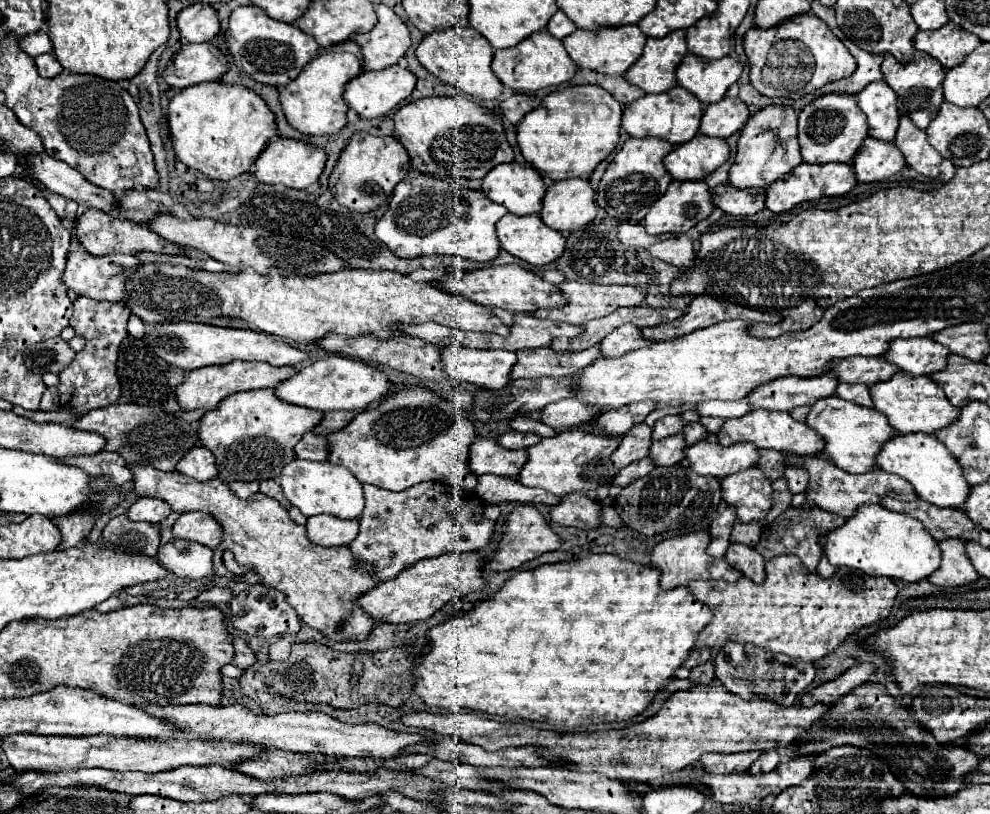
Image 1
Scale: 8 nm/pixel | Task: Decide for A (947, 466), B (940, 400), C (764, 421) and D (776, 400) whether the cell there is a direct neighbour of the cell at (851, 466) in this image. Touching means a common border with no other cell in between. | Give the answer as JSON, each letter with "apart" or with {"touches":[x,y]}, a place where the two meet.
{"A":{"touches":[881,447]},"B":{"touches":[885,417]},"C":{"touches":[817,433]},"D":{"touches":[821,397]}}

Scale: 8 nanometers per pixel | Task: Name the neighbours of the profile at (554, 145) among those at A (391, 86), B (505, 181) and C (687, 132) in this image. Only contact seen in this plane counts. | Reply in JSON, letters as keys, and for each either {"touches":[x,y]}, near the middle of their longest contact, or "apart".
{"A":"apart","B":{"touches":[537,171]},"C":{"touches":[620,119]}}

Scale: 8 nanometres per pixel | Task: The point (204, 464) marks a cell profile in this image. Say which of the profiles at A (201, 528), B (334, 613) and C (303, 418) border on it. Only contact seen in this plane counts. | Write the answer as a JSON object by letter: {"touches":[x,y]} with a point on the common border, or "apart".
{"A":"apart","B":{"touches":[193,478]},"C":{"touches":[213,457]}}

